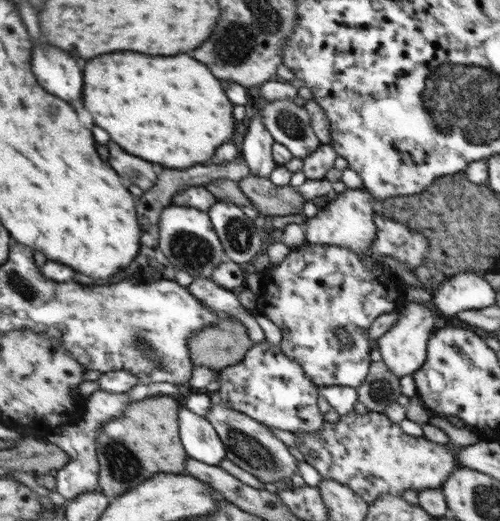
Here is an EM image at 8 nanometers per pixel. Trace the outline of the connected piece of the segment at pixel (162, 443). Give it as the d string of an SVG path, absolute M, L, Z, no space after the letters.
M171 395L149 397L129 403L122 415L98 425L99 488L112 501L156 474L186 470L190 457L180 435L179 411L179 400Z

